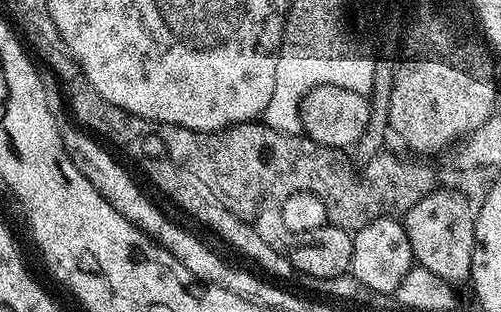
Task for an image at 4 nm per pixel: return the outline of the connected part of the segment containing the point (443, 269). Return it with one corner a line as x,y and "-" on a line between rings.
436,189
420,197
420,201
416,201
416,205
412,205
412,209
408,209
404,216
404,226
412,245
415,264
428,269
428,273
436,273
436,277
446,283
465,284
470,277
474,252
475,218
475,208
470,208
469,201
458,191

